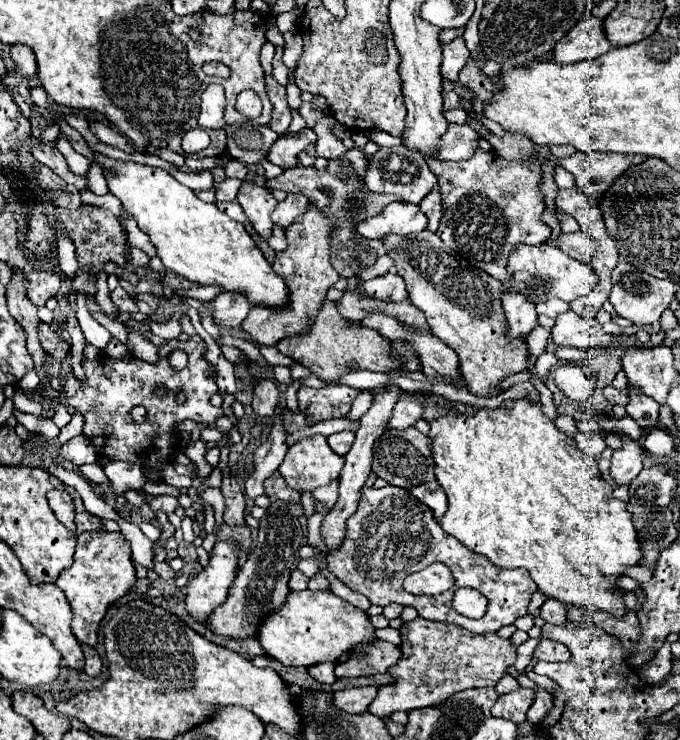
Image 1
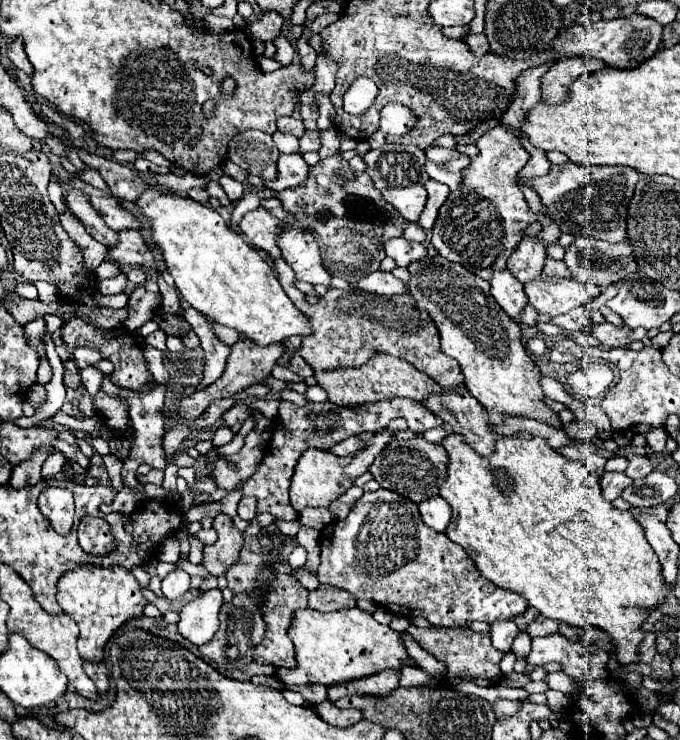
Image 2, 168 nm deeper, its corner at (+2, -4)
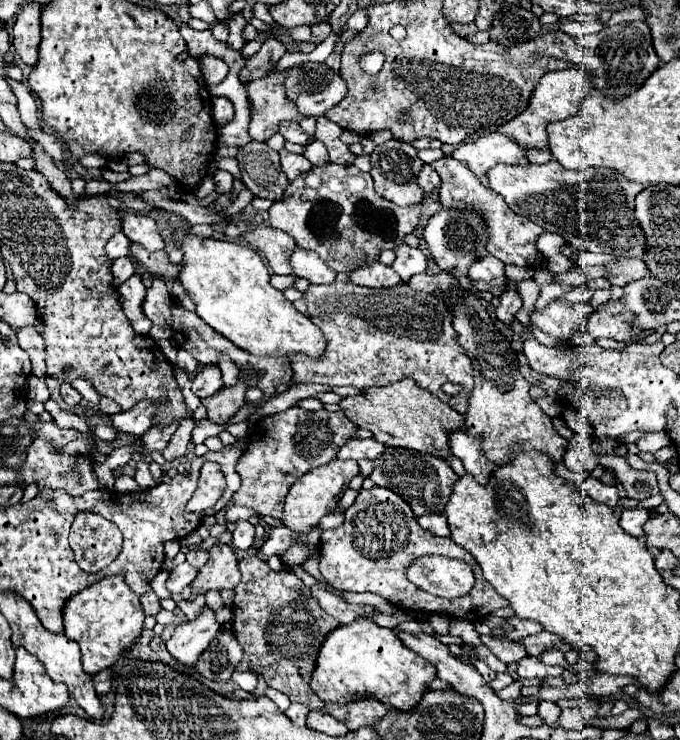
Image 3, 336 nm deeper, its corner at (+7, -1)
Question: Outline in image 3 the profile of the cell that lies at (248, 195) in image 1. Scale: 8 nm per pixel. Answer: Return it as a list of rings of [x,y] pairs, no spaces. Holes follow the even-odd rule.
[[[255,225],[245,235],[245,241],[263,253],[263,257],[267,259],[273,273],[277,273],[277,275],[293,273],[289,267],[289,255],[293,253],[293,247],[297,247],[293,237],[285,235],[283,231],[271,229],[269,225]]]

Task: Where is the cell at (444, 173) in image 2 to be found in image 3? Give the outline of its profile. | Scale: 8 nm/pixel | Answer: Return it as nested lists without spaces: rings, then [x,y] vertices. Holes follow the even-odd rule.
[[[443,157],[435,163],[431,163],[435,171],[441,177],[441,189],[439,189],[439,201],[443,209],[471,209],[483,217],[487,223],[487,251],[495,255],[503,263],[513,263],[519,267],[541,267],[545,263],[545,257],[537,249],[537,237],[543,233],[539,225],[529,221],[527,217],[521,217],[509,209],[509,205],[491,191],[489,187],[483,187],[481,181],[465,167],[465,163],[455,161],[453,157]]]

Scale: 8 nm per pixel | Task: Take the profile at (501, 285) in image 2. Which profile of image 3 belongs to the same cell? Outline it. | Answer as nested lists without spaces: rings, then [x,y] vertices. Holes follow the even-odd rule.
[[[485,255],[485,257],[477,259],[477,263],[473,263],[469,267],[469,277],[481,279],[481,281],[493,285],[493,287],[503,287],[507,283],[505,265],[493,255]]]

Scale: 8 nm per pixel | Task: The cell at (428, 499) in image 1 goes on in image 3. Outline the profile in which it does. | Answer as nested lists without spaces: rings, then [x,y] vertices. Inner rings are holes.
[[[431,513],[431,515],[419,517],[417,521],[419,521],[419,525],[421,525],[425,531],[429,531],[429,533],[433,533],[433,535],[439,535],[439,537],[449,537],[449,535],[451,535],[451,533],[449,533],[449,527],[447,527],[445,515],[435,515],[435,513]]]

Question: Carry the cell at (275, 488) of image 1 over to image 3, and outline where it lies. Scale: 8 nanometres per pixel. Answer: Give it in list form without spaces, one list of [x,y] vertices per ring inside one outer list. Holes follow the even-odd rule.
[[[291,407],[289,411],[263,419],[263,435],[251,435],[247,449],[237,461],[237,473],[241,477],[241,489],[233,495],[233,501],[243,507],[251,507],[261,515],[281,519],[285,495],[289,487],[305,473],[337,457],[337,451],[355,437],[357,427],[345,417],[343,411],[305,411]]]

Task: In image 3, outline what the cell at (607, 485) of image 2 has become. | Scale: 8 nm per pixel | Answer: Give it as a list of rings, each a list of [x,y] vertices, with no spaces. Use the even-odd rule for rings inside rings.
[[[585,477],[585,481],[579,485],[591,499],[599,501],[599,503],[605,503],[607,507],[611,509],[617,509],[617,503],[619,503],[619,497],[617,497],[617,487],[607,487],[603,485],[599,479],[593,479],[593,477]]]

